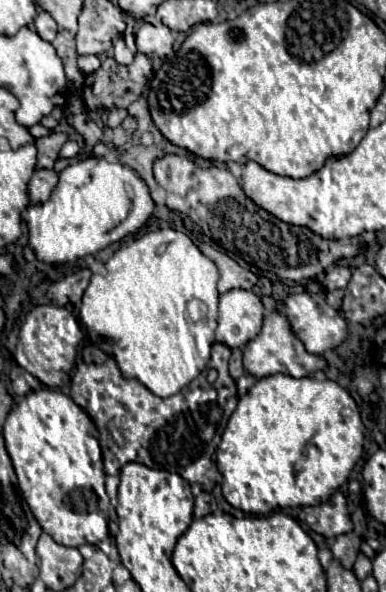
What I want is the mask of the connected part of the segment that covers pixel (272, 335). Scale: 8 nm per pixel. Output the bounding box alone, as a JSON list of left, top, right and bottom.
[243,312,325,378]

